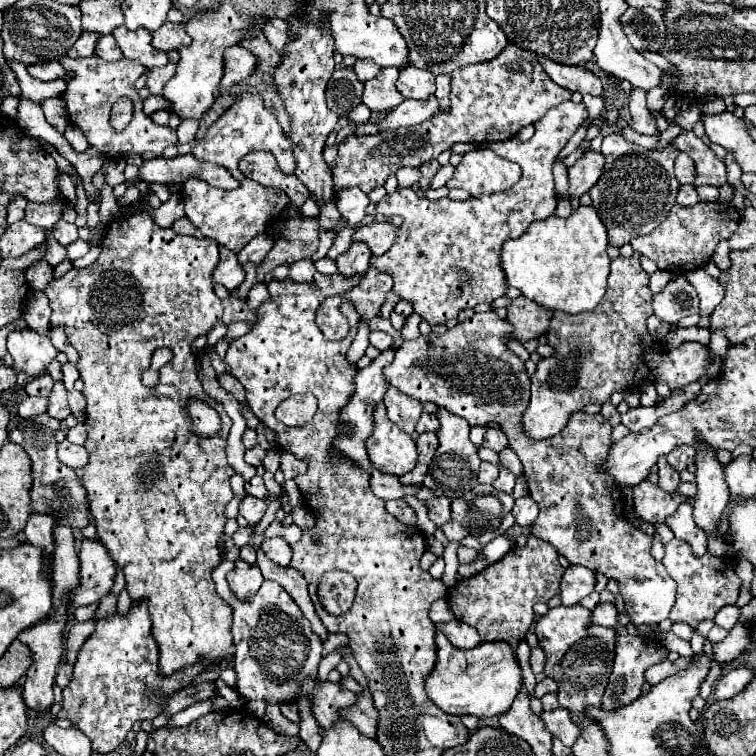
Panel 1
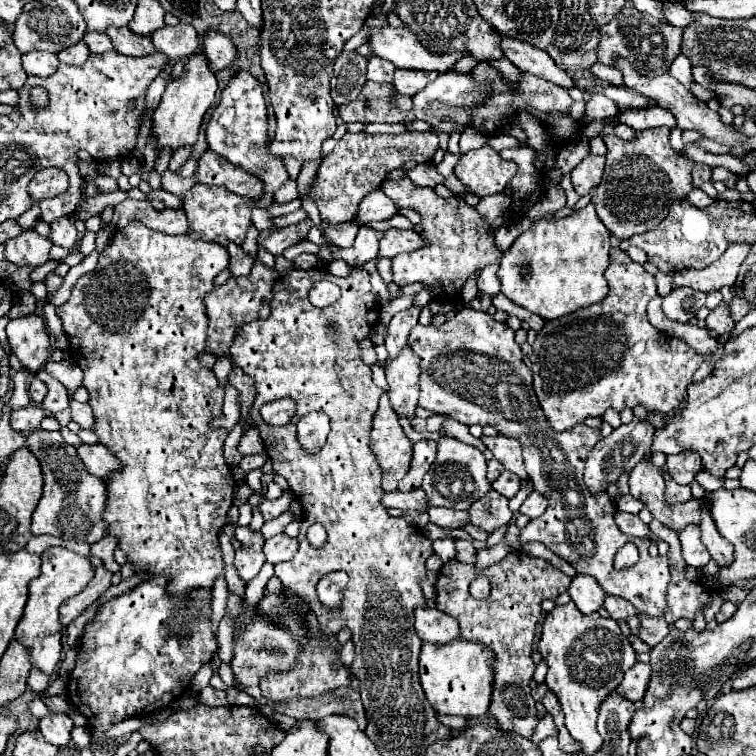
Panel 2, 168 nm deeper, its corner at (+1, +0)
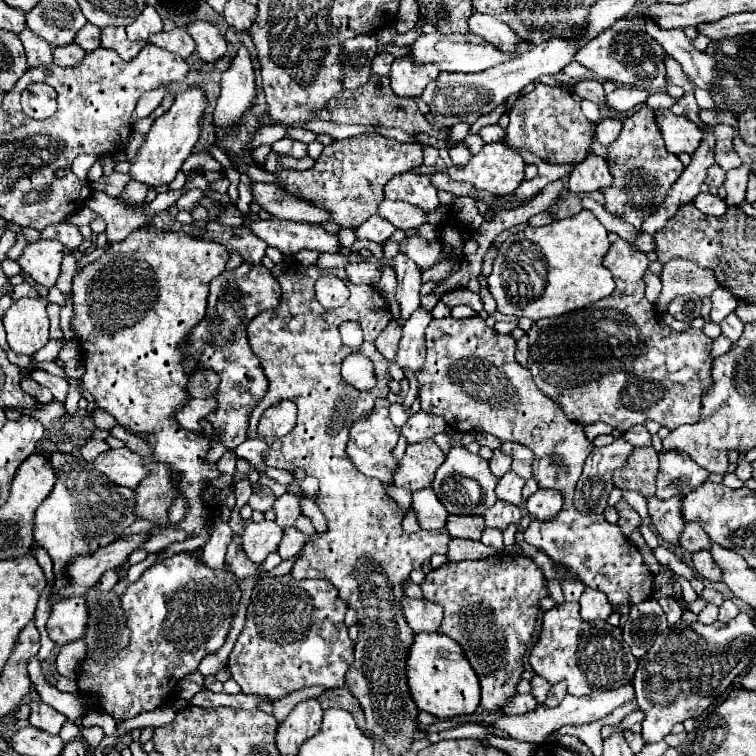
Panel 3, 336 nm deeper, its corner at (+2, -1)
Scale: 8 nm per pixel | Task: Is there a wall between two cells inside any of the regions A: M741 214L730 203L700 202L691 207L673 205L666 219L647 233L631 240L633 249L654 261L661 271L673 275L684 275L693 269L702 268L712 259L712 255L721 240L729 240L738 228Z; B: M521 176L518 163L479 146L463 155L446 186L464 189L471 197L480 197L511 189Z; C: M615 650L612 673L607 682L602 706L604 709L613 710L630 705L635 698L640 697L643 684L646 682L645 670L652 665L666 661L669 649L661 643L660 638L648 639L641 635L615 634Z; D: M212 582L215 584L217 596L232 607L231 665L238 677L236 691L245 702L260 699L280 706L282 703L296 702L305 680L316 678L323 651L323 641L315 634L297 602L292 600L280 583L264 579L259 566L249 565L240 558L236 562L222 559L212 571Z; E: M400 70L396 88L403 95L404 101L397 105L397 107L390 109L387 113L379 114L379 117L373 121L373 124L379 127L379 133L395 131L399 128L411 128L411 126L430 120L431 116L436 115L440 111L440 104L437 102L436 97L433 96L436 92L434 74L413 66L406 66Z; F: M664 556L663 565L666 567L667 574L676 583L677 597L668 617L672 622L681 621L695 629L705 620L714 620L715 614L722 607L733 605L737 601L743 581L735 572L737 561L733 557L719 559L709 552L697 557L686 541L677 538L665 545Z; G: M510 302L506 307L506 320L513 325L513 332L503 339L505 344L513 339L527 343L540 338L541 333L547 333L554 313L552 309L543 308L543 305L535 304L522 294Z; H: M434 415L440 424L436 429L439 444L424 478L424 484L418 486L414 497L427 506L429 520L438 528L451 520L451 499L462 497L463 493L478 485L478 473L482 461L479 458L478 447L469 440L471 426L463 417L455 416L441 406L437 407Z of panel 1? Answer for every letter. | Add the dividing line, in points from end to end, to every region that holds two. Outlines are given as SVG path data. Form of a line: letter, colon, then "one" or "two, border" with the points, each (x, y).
A: one
B: one
C: one
D: two, border (235, 562), (225, 577), (231, 592), (239, 600), (248, 600), (253, 596), (264, 579)
E: two, border (432, 96), (422, 100), (404, 98)
F: one
G: one
H: two, border (424, 483), (436, 494), (450, 499)

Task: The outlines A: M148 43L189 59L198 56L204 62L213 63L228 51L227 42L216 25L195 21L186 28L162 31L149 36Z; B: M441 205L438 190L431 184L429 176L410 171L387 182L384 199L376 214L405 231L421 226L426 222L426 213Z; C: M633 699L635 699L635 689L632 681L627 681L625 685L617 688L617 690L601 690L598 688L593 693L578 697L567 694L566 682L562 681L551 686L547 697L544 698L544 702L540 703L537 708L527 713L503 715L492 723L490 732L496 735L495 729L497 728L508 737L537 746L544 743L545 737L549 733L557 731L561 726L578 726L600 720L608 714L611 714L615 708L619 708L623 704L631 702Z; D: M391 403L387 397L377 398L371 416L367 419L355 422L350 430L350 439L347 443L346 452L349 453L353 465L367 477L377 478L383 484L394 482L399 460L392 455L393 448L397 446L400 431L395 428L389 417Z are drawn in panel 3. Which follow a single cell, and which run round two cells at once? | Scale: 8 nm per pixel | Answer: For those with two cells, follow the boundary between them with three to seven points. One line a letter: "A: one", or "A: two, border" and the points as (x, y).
A: two, border (186, 28), (188, 35), (194, 41), (195, 55)
B: two, border (384, 199), (404, 200), (426, 212)
C: two, border (567, 694), (556, 706), (548, 706), (542, 703)
D: one

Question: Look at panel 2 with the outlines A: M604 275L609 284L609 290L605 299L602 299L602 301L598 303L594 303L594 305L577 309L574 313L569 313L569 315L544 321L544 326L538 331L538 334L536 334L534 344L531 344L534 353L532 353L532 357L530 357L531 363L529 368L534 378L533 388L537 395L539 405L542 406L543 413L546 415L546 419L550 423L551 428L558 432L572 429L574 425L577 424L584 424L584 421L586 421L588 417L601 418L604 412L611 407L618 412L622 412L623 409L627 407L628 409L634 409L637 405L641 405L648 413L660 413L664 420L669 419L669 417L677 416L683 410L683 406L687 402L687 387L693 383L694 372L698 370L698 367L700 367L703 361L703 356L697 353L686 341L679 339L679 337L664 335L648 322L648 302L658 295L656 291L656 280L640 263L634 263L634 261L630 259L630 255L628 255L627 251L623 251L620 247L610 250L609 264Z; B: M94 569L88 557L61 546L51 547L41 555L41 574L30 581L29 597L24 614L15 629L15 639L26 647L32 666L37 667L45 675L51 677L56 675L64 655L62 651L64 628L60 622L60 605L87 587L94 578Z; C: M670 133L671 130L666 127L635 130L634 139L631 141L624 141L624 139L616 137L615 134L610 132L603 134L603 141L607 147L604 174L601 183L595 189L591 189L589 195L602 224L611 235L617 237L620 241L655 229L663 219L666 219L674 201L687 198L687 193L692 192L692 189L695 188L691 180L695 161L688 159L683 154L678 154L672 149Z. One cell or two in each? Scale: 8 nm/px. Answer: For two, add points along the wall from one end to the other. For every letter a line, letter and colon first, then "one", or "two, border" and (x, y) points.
A: one
B: one
C: one

